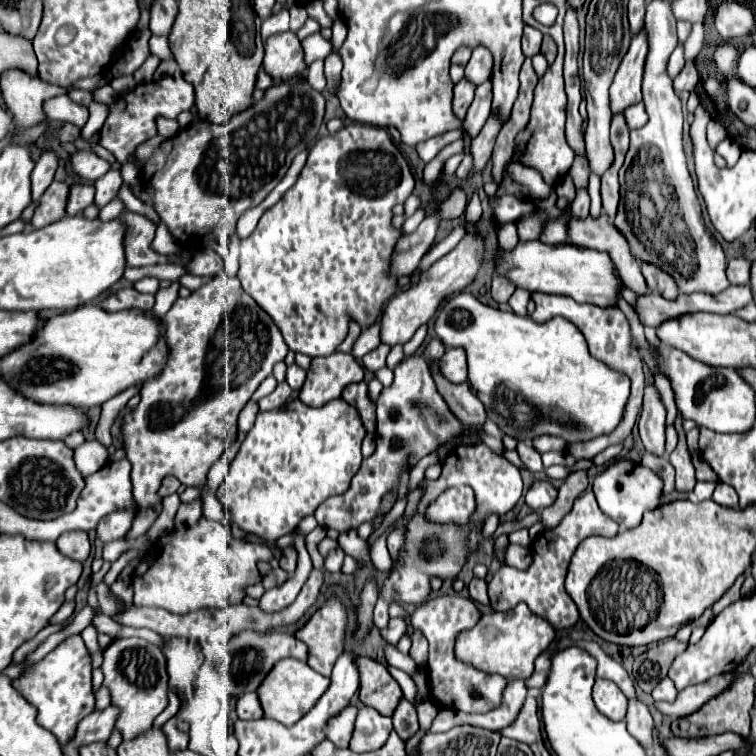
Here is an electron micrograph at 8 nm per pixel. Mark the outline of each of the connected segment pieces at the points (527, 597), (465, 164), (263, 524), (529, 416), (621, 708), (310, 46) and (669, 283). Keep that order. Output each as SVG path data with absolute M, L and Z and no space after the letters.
M586 490L582 496L576 498L572 510L562 518L562 522L556 528L544 530L532 542L532 546L530 546L532 564L526 570L502 566L492 576L492 580L488 582L488 596L490 596L492 610L508 612L518 602L526 602L534 614L550 620L556 630L572 628L580 620L580 614L576 612L574 600L564 590L564 578L566 578L570 558L576 552L578 544L582 540L586 540L588 536L616 536L616 534L618 534L618 524L598 508L598 502L596 502L596 496L592 494L592 490Z
M466 152L466 154L464 154L462 164L460 164L460 166L458 166L458 170L456 170L456 178L458 178L458 180L468 178L468 176L470 176L470 172L472 172L472 166L474 166L474 160L472 160L470 152Z
M342 398L330 400L320 408L306 408L306 404L300 400L292 400L272 412L260 412L254 428L248 432L238 456L230 466L230 474L220 486L222 496L218 498L224 506L228 504L226 516L230 516L232 522L244 532L258 534L264 540L278 540L286 534L292 534L302 518L314 514L318 504L350 488L350 480L362 464L360 444L364 436L366 428L358 416L358 410L346 404Z
M460 292L444 302L436 316L436 334L446 346L460 346L468 354L468 380L476 396L486 408L486 414L498 428L526 444L538 436L558 436L566 444L594 440L594 436L610 434L622 422L628 396L630 378L622 372L606 368L598 358L590 356L584 336L562 316L538 324L532 318L518 316L514 312L502 312L498 308L482 304L468 292Z
M598 678L596 684L594 684L592 698L596 702L596 708L604 716L608 716L610 720L624 720L626 718L628 700L626 700L626 696L622 694L622 690L612 680Z
M310 34L308 38L302 40L302 48L304 48L304 60L306 64L320 60L322 56L328 56L334 48L332 42L326 40L322 34Z
M642 264L642 274L646 278L646 284L650 286L652 292L662 294L668 300L674 300L678 294L678 286L674 284L672 276L668 276L666 272L662 272L662 268L654 266L654 264Z

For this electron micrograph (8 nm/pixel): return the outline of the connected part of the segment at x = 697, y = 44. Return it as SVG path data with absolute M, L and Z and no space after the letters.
M694 24L692 34L690 34L690 38L686 40L686 44L684 44L686 60L694 60L694 58L696 58L696 54L698 54L700 48L702 48L702 40L704 40L704 28L702 28L702 24Z

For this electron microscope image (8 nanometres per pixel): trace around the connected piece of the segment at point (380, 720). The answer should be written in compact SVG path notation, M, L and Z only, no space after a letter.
M364 706L358 710L356 722L354 722L350 750L356 754L378 750L386 744L390 730L392 730L392 718L382 716L374 708Z

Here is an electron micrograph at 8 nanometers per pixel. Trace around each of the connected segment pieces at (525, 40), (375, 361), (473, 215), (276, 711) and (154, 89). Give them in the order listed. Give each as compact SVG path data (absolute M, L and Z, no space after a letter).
M524 26L524 36L522 36L522 50L524 56L534 56L540 52L540 42L542 42L542 32L532 28L532 26Z
M380 344L376 350L368 352L368 354L362 358L362 362L364 362L364 366L366 366L370 372L376 372L376 370L380 370L380 368L386 366L386 356L388 356L388 352L390 352L390 346L388 346L388 344Z
M477 191L474 193L469 203L467 204L466 212L464 212L464 215L468 223L474 223L481 218L482 207L481 207L481 201Z
M280 660L258 688L264 716L274 718L284 726L294 726L306 712L310 712L310 708L314 708L314 704L322 698L322 692L326 692L326 686L330 686L330 680L314 672L304 660Z
M182 76L164 78L160 82L138 84L134 90L120 94L108 106L108 118L100 130L100 144L110 150L120 164L128 162L128 156L136 150L138 144L156 136L158 118L176 118L182 110L190 110L194 104L194 88L182 80Z

